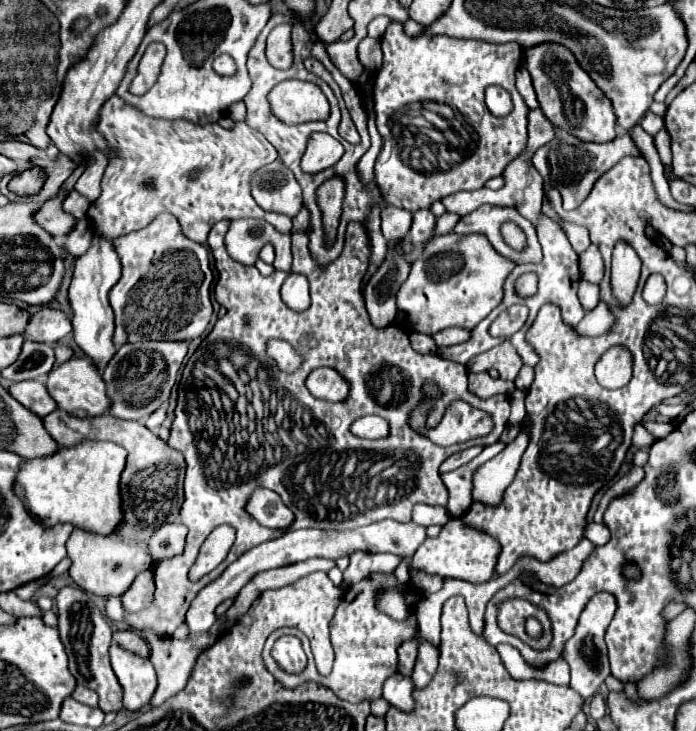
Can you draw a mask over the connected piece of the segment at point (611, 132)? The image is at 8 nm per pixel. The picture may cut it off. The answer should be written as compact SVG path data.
M538 44L524 52L526 68L532 76L538 102L546 118L582 142L610 142L616 136L616 116L612 104L594 80L580 68L574 54L558 44Z

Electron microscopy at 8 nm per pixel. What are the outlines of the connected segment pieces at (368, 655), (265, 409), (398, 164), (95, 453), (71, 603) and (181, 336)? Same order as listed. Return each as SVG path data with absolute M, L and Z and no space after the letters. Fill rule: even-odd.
M375 572L372 573L372 576L364 578L348 588L348 592L344 594L344 602L338 606L338 610L336 610L336 614L334 614L334 618L330 622L330 640L332 640L336 660L334 660L332 672L328 676L317 674L309 639L300 630L293 627L275 630L267 638L262 652L265 666L275 639L283 635L294 634L301 640L302 646L305 648L308 665L302 674L286 676L290 688L295 688L306 682L320 682L322 686L330 688L338 698L354 702L354 704L364 702L364 700L372 702L376 698L382 698L382 684L384 684L384 680L398 672L398 646L404 640L416 638L416 632L418 632L414 604L418 603L422 598L422 594L419 591L418 597L418 590L412 581L408 581L405 585L406 589L403 590L394 573L383 574ZM389 587L396 587L403 591L410 610L408 620L398 622L398 620L390 618L388 614L384 614L384 612L380 612L376 608L376 594Z
M222 220L218 222L208 236L208 246L214 254L216 260L216 268L218 268L218 282L216 282L216 300L220 302L220 306L224 306L228 312L226 316L218 318L216 326L212 328L212 332L206 336L206 340L200 346L200 352L206 352L208 356L212 354L212 348L218 346L218 350L222 350L222 356L228 358L232 362L232 358L236 358L236 354L240 354L240 358L244 358L244 354L248 354L250 358L250 370L236 370L236 390L240 390L240 398L236 400L236 404L232 406L224 406L222 400L218 400L220 408L216 408L214 400L206 396L206 390L194 390L194 392L178 392L178 400L176 405L176 420L172 424L172 434L168 444L176 450L180 450L186 458L186 480L184 480L184 492L186 492L186 500L182 504L180 510L180 520L182 524L188 528L188 536L186 536L186 548L180 556L170 558L169 560L160 560L154 566L154 578L156 578L156 592L154 592L154 600L152 606L148 606L148 610L140 610L140 614L128 614L126 612L126 624L130 628L136 628L140 632L144 630L152 630L154 634L160 636L172 636L174 630L184 622L186 612L190 602L194 600L194 596L208 584L212 582L216 576L222 574L222 570L232 564L238 556L242 556L246 550L274 540L278 536L278 530L270 530L260 526L252 516L248 516L248 512L244 510L246 506L246 498L252 494L252 490L256 490L258 486L266 486L274 492L280 494L282 502L288 504L288 508L294 512L294 522L292 522L292 530L296 528L318 528L318 530L352 530L352 528L360 528L360 526L368 526L372 522L380 522L386 518L392 518L396 522L410 522L412 520L412 508L416 504L432 504L432 506L446 506L448 502L448 490L440 478L440 464L452 456L454 452L460 452L464 448L476 446L476 444L492 444L500 438L500 434L506 428L506 418L510 416L510 400L504 394L492 396L488 400L480 400L476 398L470 390L468 390L468 380L466 380L466 366L456 364L452 360L440 358L438 354L418 354L416 350L412 350L410 346L410 332L406 326L402 324L388 324L384 328L376 328L370 322L370 316L366 312L366 304L364 304L364 296L362 296L362 280L368 272L370 266L370 238L368 232L364 230L364 226L360 226L360 222L350 222L348 230L346 230L346 244L342 254L330 262L328 266L320 266L316 262L316 258L310 254L308 249L309 238L305 232L293 233L292 240L292 270L290 272L274 272L270 276L262 276L258 272L256 266L244 266L236 260L232 260L226 252L224 246L224 234L228 232L230 220ZM290 274L304 274L308 278L310 284L310 298L312 304L308 310L304 312L296 312L290 310L282 298L280 298L280 288L282 282L290 276ZM250 316L252 320L246 324L244 318ZM208 338L216 338L216 342L228 342L228 344L236 344L240 350L246 352L236 352L230 350L226 352L224 348L228 344L216 344L216 342L208 342ZM270 338L282 338L286 342L290 342L292 346L296 346L298 354L302 354L304 362L302 366L294 372L294 374L284 374L278 372L276 362L272 358L266 356L266 342ZM320 366L328 366L334 368L336 372L340 372L348 384L350 384L350 392L342 402L328 402L322 398L314 398L308 388L306 388L306 378L314 368ZM426 380L432 380L434 384L440 384L440 388L444 390L444 398L440 398L436 402L436 408L432 410L432 414L428 416L428 426L434 428L442 416L446 406L450 406L454 400L462 400L468 402L470 406L484 410L492 416L494 420L494 430L486 436L480 438L472 438L468 442L462 444L452 444L448 448L442 448L438 444L434 444L432 440L428 440L426 436L414 432L408 426L408 410L414 410L414 406L418 406L418 402L422 400L422 384ZM362 414L378 414L382 418L386 418L392 426L392 434L384 440L360 440L358 436L354 436L350 432L350 424L360 418ZM220 524L230 524L236 528L236 542L228 554L228 558L210 574L206 574L200 582L190 582L188 580L188 570L194 564L198 550L202 546L202 542L206 540L206 536Z
M392 22L382 36L382 52L382 66L374 74L374 110L376 116L392 118L388 118L388 130L380 134L384 146L376 160L374 176L386 205L415 213L430 208L435 201L454 192L478 190L490 178L502 175L506 166L524 150L528 141L528 106L514 86L516 70L522 64L522 48L518 44L486 44L480 40L460 40L452 36L416 38L406 36L402 24ZM490 84L498 84L512 94L514 110L506 118L494 118L484 104L484 90ZM430 102L454 108L468 130L468 134L462 136L464 152L460 152L457 165L458 150L462 146L456 138L456 130L452 130L452 134L444 134L444 130L436 130L436 126L432 126L424 134L422 122L410 122L408 114L404 114L408 112L408 106L412 108L412 104L420 104L424 110ZM428 150L434 152L440 162L430 162ZM440 166L446 166L447 173L420 174L420 170L432 172L432 168L440 170ZM396 180L400 180L398 188L394 188Z
M78 442L70 448L60 448L56 454L46 458L28 460L20 466L18 482L16 482L16 496L24 498L28 510L46 524L70 522L76 528L96 532L102 536L112 536L120 522L122 522L122 494L120 494L120 474L126 466L128 452L112 442Z
M66 586L56 596L58 604L58 632L60 640L66 648L70 660L70 672L78 684L96 690L100 696L100 710L104 712L120 712L122 710L122 686L110 666L108 646L112 642L112 628L96 608L96 604L88 598L88 594L80 588Z
M158 214L146 228L112 240L122 262L122 278L110 292L110 306L116 316L114 346L144 340L190 342L198 338L212 318L210 256L206 246L190 242L172 214Z

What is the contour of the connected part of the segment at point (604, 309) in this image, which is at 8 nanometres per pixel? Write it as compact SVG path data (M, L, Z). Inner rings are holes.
M600 302L594 310L590 310L582 318L582 322L576 328L582 336L600 336L600 334L606 334L614 322L616 322L616 316L608 308L608 304Z

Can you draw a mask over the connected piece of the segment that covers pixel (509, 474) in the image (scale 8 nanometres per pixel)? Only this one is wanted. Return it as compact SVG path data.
M522 428L522 432L512 444L508 444L500 454L496 454L496 458L490 458L476 470L472 478L474 502L480 502L484 506L496 506L502 502L502 494L516 476L526 446L528 446L528 434Z

